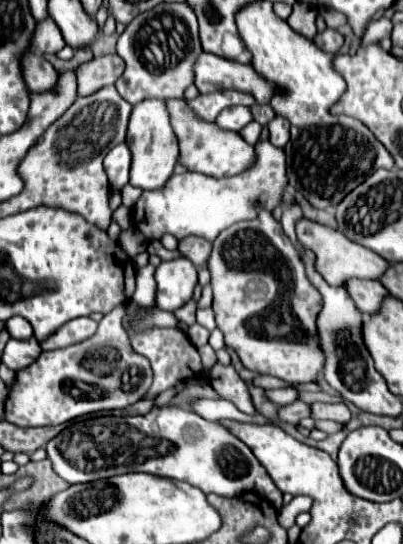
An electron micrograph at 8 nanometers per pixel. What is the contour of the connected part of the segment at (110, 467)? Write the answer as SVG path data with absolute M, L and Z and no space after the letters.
M177 405L153 407L147 415L135 415L135 417L97 415L97 417L85 417L73 421L45 445L45 451L49 461L53 463L55 473L67 483L89 483L123 473L143 471L159 477L187 481L199 487L205 495L215 493L219 497L237 497L245 491L255 491L257 495L269 499L275 505L275 509L280 510L283 506L283 493L277 489L267 469L255 459L255 455L243 441L239 441L225 425L205 421L197 413Z

